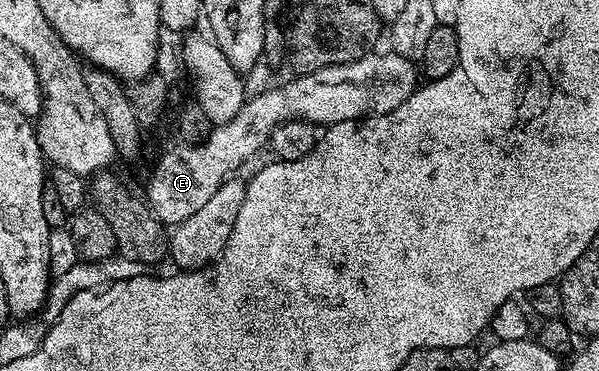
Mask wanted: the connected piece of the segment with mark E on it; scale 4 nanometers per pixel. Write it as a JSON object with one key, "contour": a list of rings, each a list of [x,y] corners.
{"contour":[[[393,50],[385,51],[362,54],[346,64],[323,64],[310,70],[314,72],[306,72],[279,88],[270,88],[259,96],[251,95],[240,114],[236,114],[232,122],[211,127],[210,135],[202,144],[182,142],[178,144],[179,148],[164,153],[144,191],[150,214],[163,226],[177,226],[184,218],[192,218],[192,214],[220,190],[222,183],[237,173],[234,171],[245,160],[252,159],[261,148],[267,147],[270,131],[284,122],[307,120],[315,126],[329,126],[396,111],[400,102],[419,87],[420,76],[415,61],[405,60]]]}

